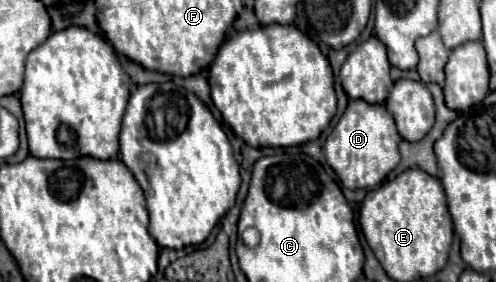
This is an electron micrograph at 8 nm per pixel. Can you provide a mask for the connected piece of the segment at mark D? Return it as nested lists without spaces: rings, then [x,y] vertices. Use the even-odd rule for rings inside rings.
[[[357,99],[349,101],[343,117],[327,137],[323,153],[347,189],[371,189],[381,185],[383,179],[397,167],[401,159],[399,141],[401,139],[391,113],[383,105],[369,105]]]

